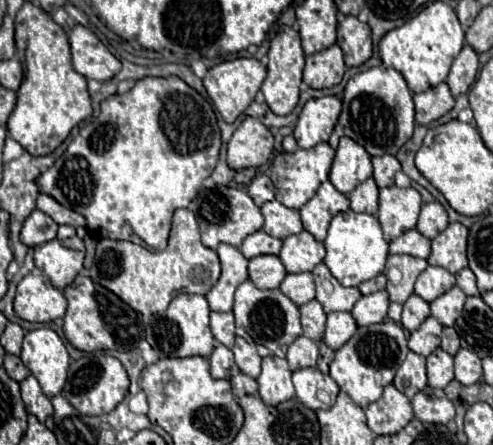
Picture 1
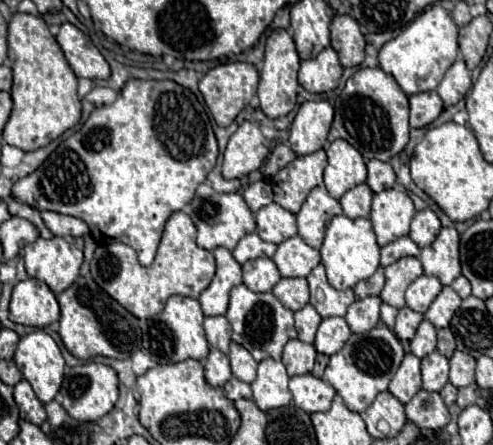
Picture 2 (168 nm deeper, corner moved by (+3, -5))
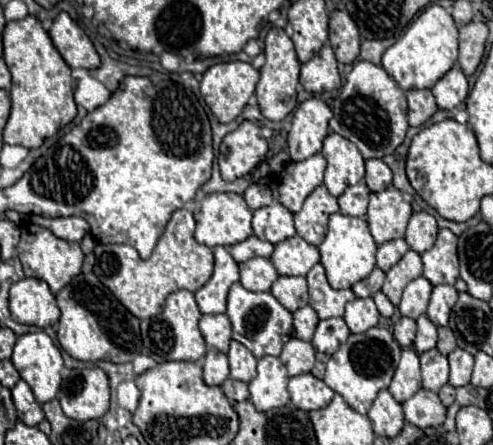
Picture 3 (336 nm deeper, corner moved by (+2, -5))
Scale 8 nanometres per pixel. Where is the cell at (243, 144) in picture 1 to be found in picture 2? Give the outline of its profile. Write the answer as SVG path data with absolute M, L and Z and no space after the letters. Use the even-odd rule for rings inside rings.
M243 121L231 135L223 155L223 177L235 179L257 171L269 155L269 143L257 123Z

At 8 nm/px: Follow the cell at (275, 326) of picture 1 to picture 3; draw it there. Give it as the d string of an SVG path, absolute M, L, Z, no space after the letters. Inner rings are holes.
M234 283L228 293L228 311L226 315L232 321L232 339L246 345L254 355L280 355L284 343L294 337L292 313L284 309L272 293L254 293L244 289L240 283Z

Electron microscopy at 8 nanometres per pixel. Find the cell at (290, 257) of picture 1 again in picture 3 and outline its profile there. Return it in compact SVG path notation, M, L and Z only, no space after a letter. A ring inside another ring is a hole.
M294 235L274 247L270 261L278 275L306 275L320 261L320 253L314 245Z

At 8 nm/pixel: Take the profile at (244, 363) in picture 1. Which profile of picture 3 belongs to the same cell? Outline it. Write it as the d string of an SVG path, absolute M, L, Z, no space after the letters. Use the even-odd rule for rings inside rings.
M232 341L230 351L228 351L228 361L230 361L230 377L238 381L252 381L256 375L256 357L252 351L248 351L242 343Z

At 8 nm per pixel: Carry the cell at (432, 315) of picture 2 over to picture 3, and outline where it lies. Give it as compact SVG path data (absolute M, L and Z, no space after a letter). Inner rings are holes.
M434 285L430 305L426 315L434 325L448 325L448 315L458 299L458 291L454 285Z

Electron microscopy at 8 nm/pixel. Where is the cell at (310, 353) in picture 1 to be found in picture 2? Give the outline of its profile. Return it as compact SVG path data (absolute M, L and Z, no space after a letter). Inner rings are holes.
M291 339L283 349L283 365L287 367L287 373L293 375L305 375L313 371L315 363L315 347L301 343L299 339Z

